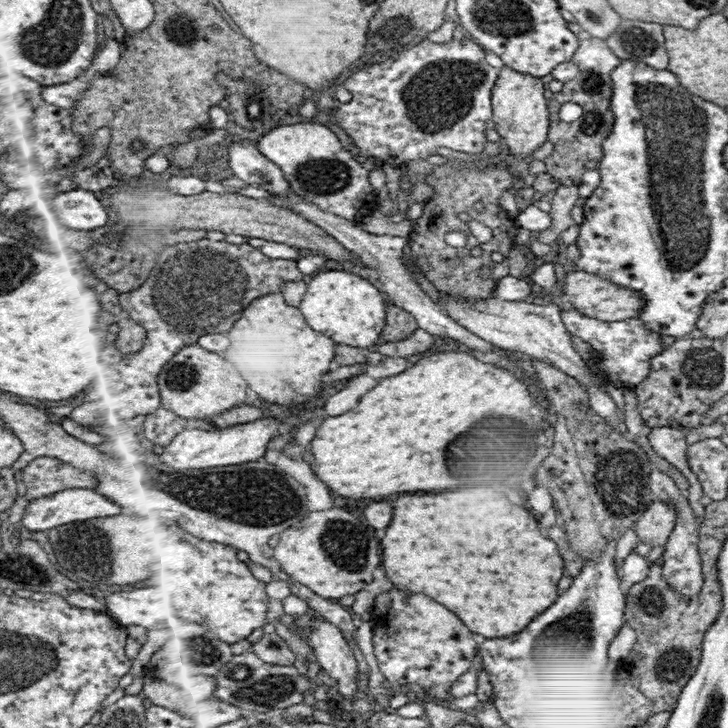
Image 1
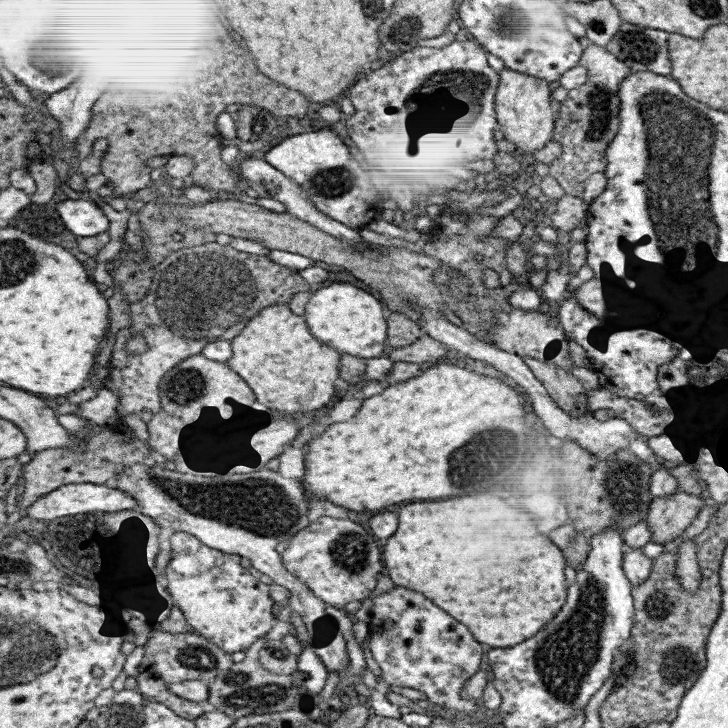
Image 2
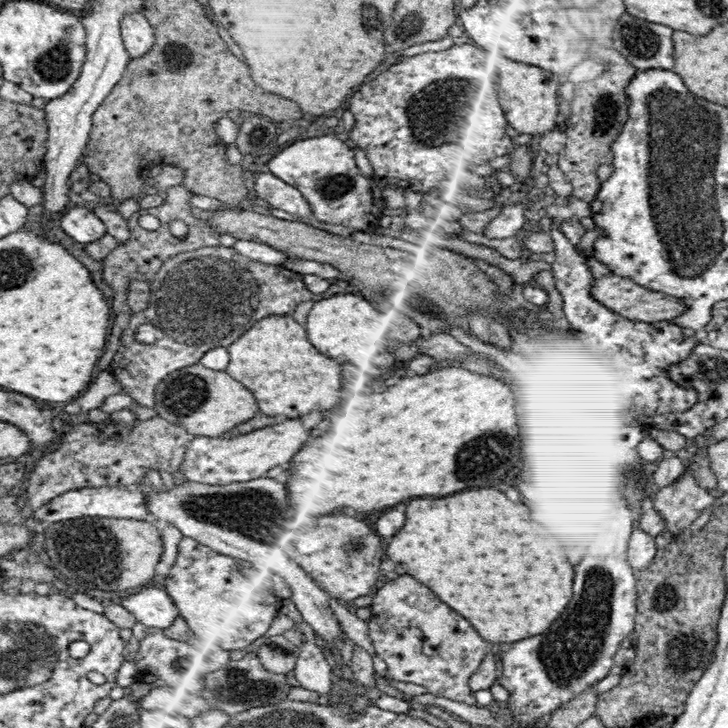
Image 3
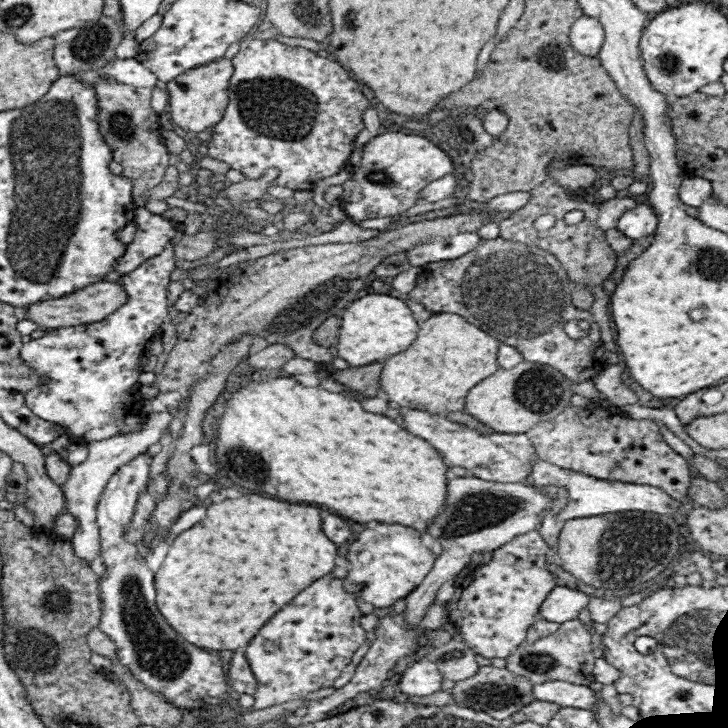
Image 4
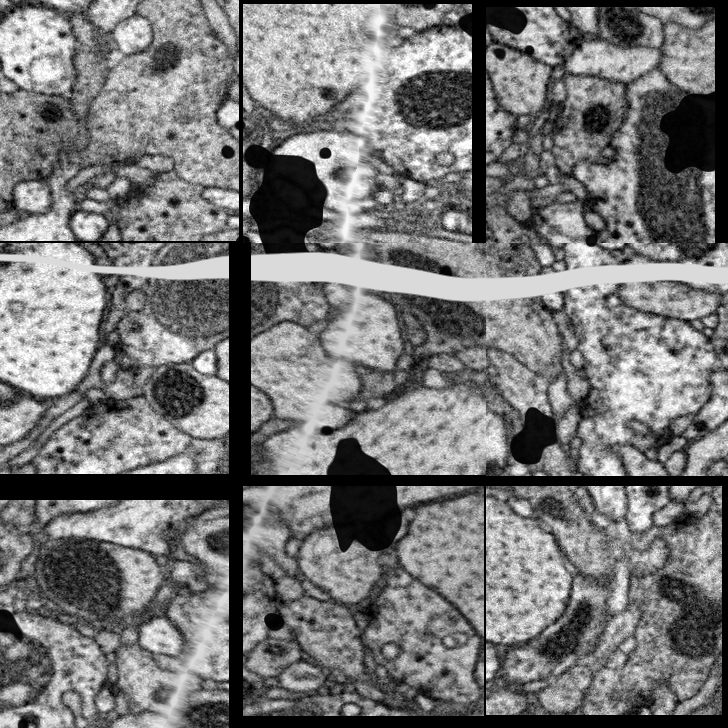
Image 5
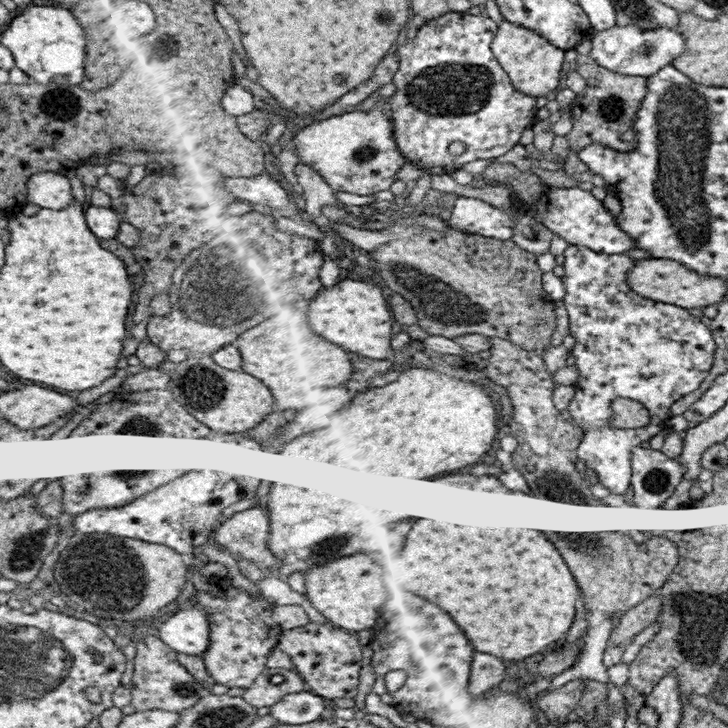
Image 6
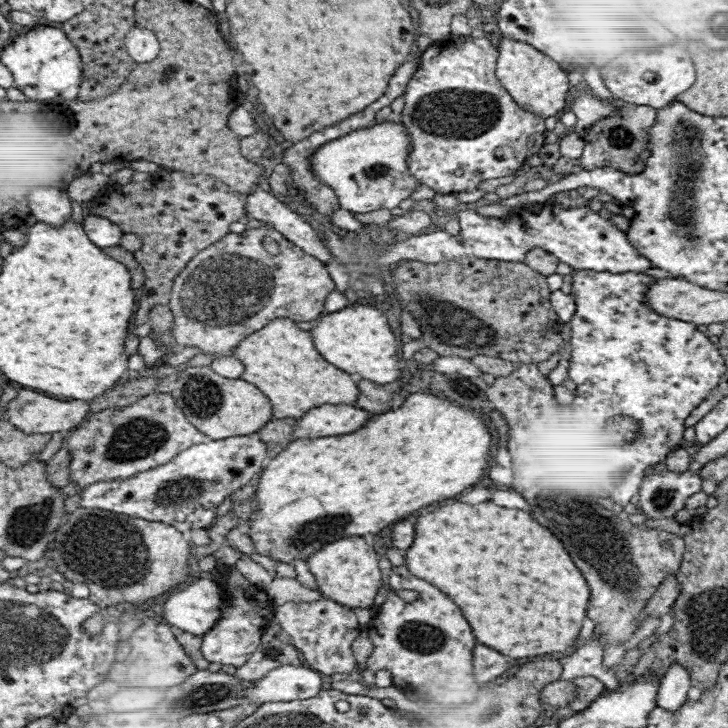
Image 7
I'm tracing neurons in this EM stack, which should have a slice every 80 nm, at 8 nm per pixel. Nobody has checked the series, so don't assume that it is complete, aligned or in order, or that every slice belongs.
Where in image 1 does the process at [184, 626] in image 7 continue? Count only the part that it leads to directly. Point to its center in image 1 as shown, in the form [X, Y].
[146, 608]

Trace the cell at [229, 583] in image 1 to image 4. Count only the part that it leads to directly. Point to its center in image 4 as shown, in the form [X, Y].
[493, 608]

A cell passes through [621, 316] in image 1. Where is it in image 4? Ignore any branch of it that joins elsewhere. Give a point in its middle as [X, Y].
[86, 306]

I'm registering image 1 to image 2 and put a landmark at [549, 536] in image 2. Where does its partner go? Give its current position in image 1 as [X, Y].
[547, 530]

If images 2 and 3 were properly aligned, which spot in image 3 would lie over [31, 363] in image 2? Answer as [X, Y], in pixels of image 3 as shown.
[28, 368]

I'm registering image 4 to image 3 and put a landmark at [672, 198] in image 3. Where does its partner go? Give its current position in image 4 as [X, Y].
[58, 203]

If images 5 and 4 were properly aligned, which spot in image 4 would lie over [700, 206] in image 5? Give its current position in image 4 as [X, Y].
[14, 215]

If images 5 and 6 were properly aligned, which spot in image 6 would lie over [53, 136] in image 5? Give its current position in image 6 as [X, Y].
[64, 126]

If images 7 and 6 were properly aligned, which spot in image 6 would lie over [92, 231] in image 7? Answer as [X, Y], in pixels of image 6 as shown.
[96, 225]

